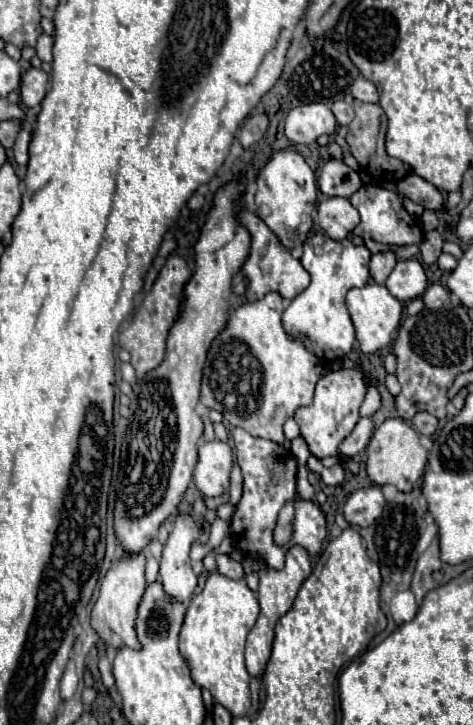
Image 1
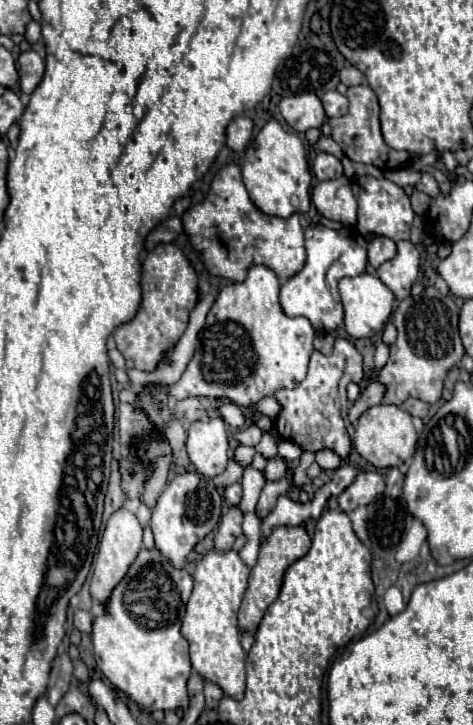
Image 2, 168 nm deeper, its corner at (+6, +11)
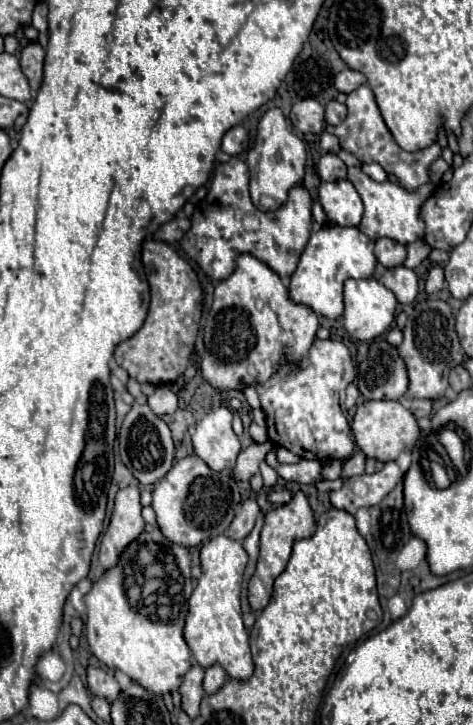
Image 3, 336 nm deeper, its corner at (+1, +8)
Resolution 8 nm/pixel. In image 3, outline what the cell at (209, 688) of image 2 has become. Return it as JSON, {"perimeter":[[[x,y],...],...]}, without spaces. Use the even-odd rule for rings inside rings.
{"perimeter":[[[213,665],[209,669],[205,669],[205,679],[203,679],[203,689],[207,695],[213,695],[217,693],[227,681],[227,675],[225,671],[219,667],[219,665]]]}

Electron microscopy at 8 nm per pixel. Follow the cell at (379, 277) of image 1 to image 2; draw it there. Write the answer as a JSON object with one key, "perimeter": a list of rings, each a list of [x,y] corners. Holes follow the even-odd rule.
{"perimeter":[[[378,236],[368,244],[368,262],[378,268],[386,260],[392,260],[396,256],[396,244],[390,238]]]}

